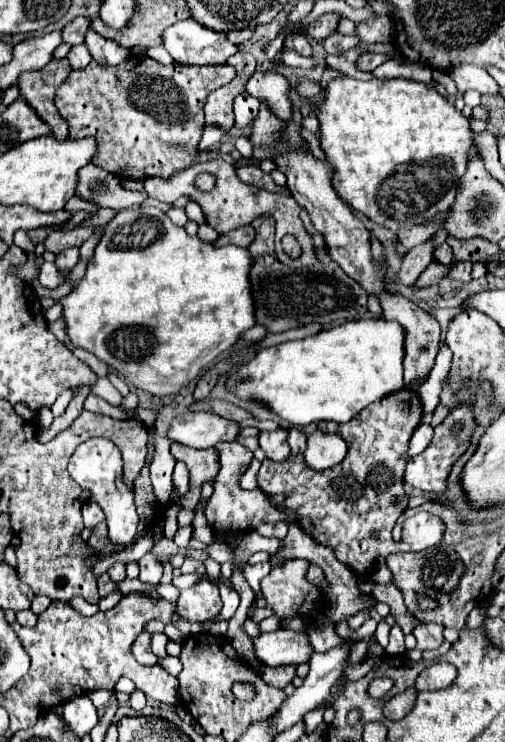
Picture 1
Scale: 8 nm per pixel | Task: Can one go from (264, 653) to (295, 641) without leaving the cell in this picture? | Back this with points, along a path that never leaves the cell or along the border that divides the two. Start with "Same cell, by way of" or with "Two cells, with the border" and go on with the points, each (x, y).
Same cell, by way of (279, 648)

